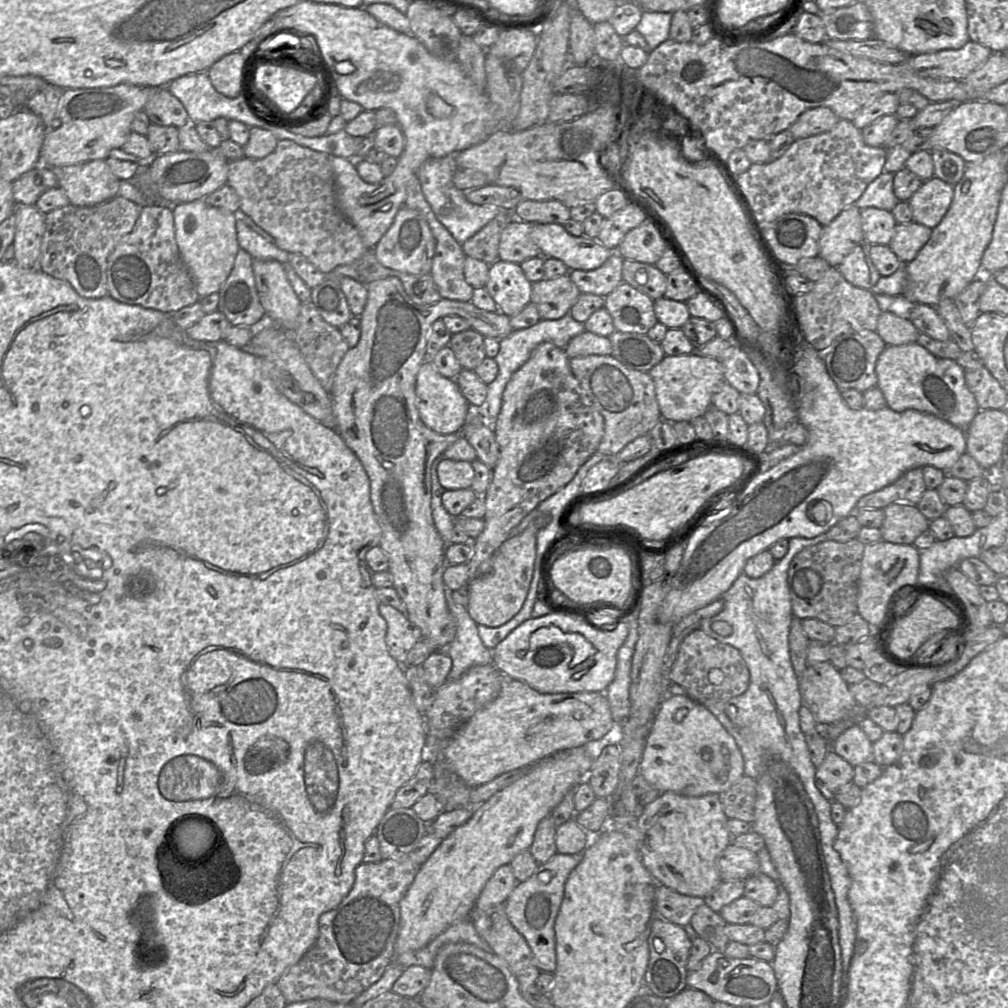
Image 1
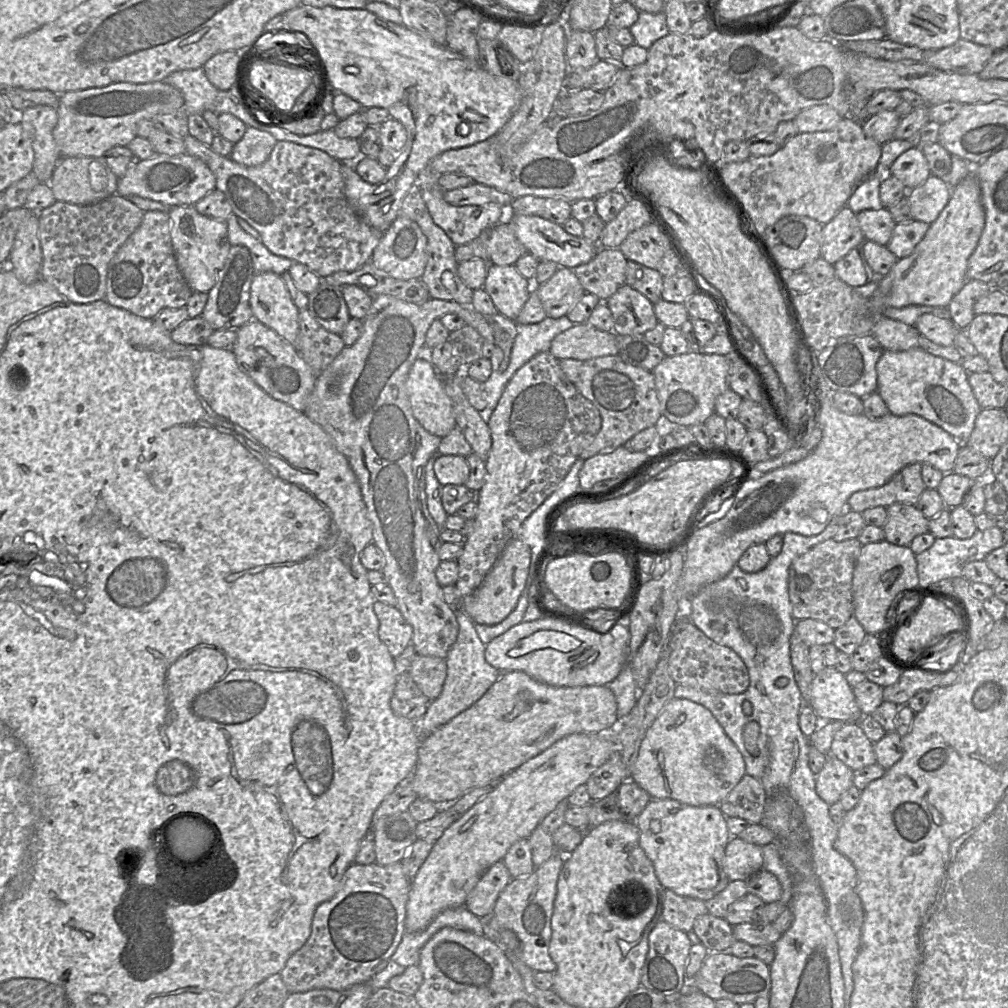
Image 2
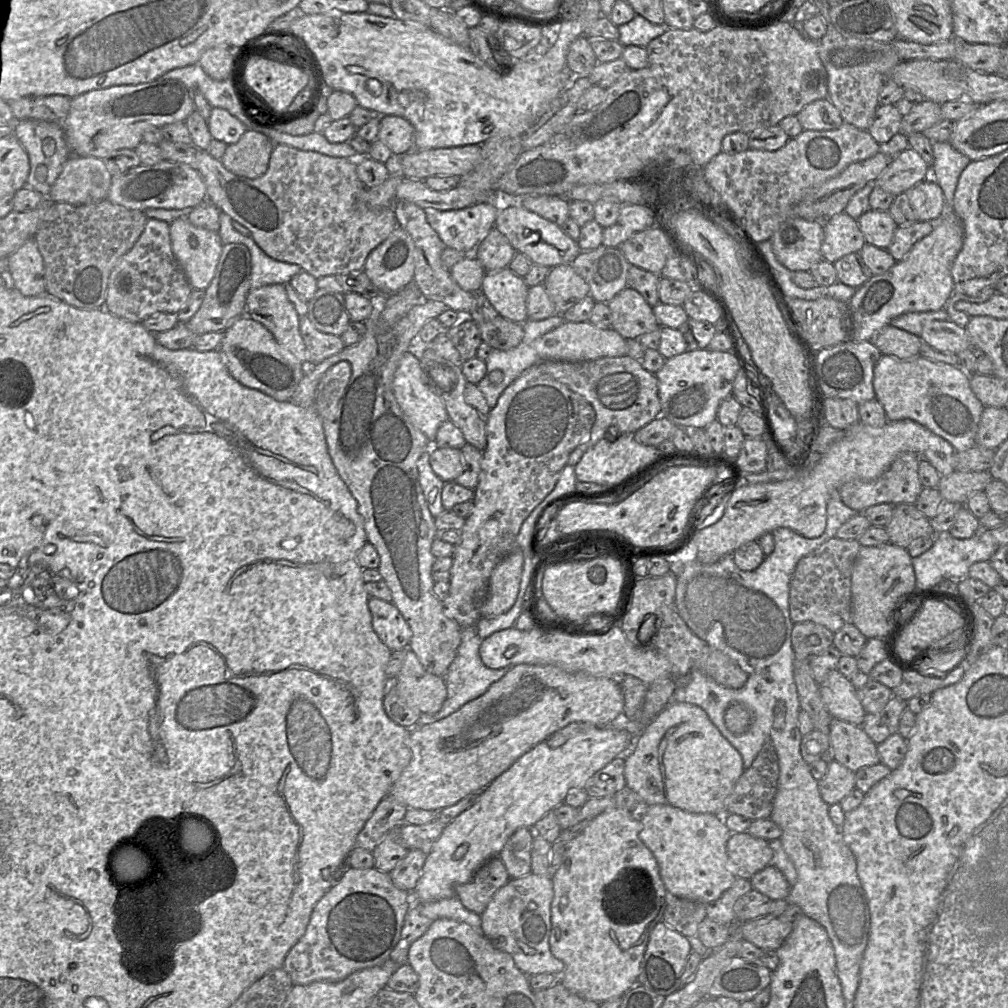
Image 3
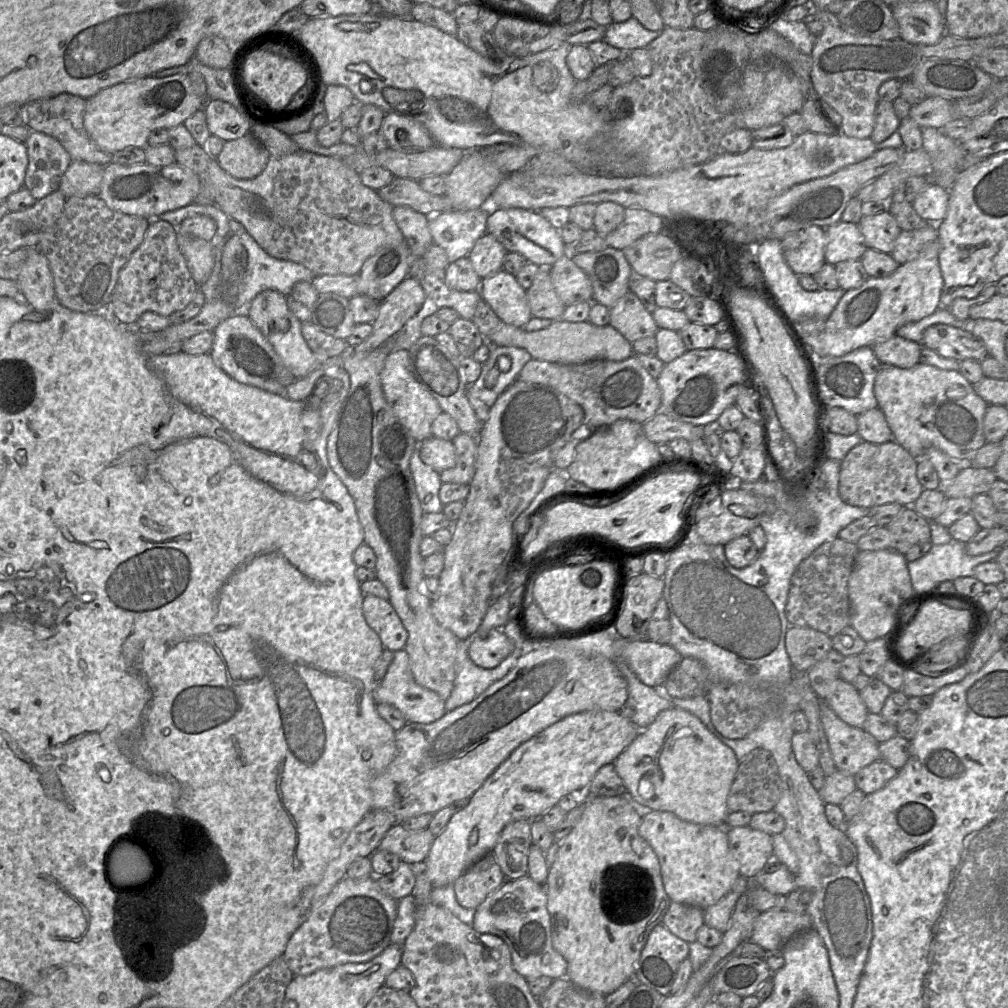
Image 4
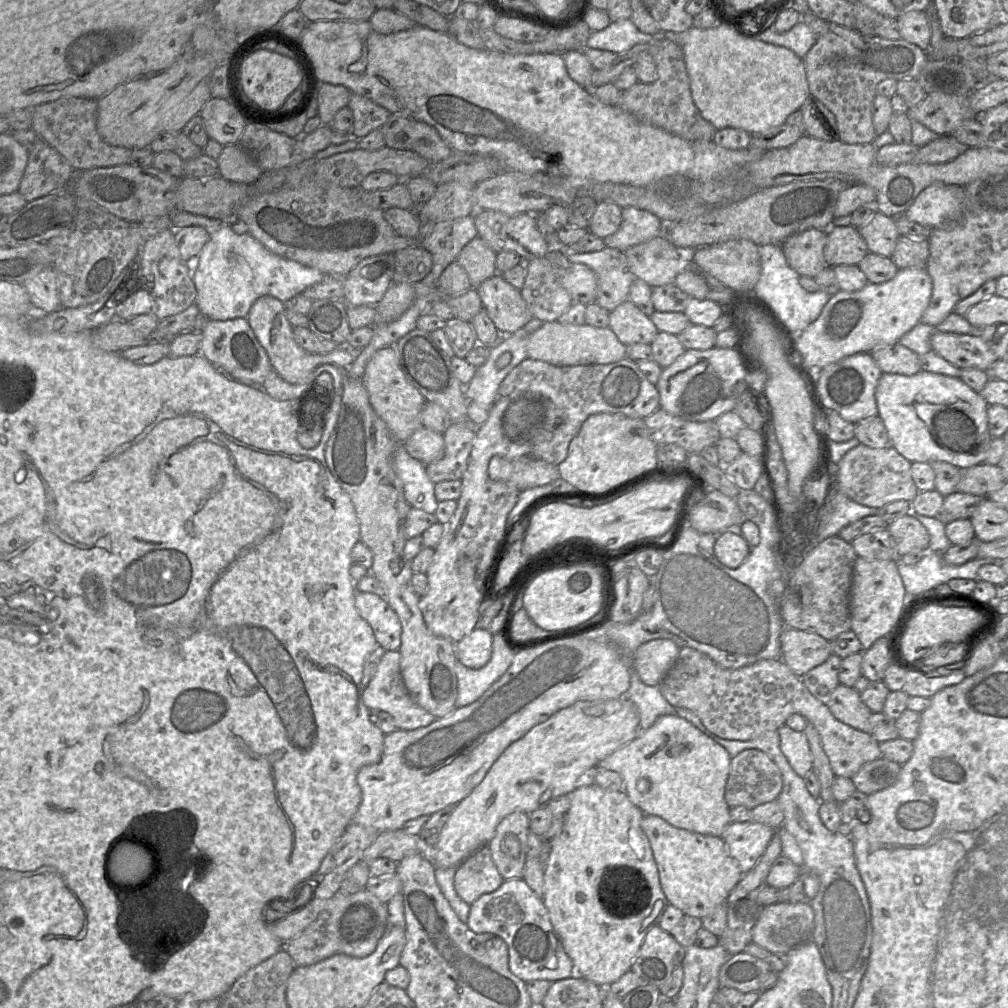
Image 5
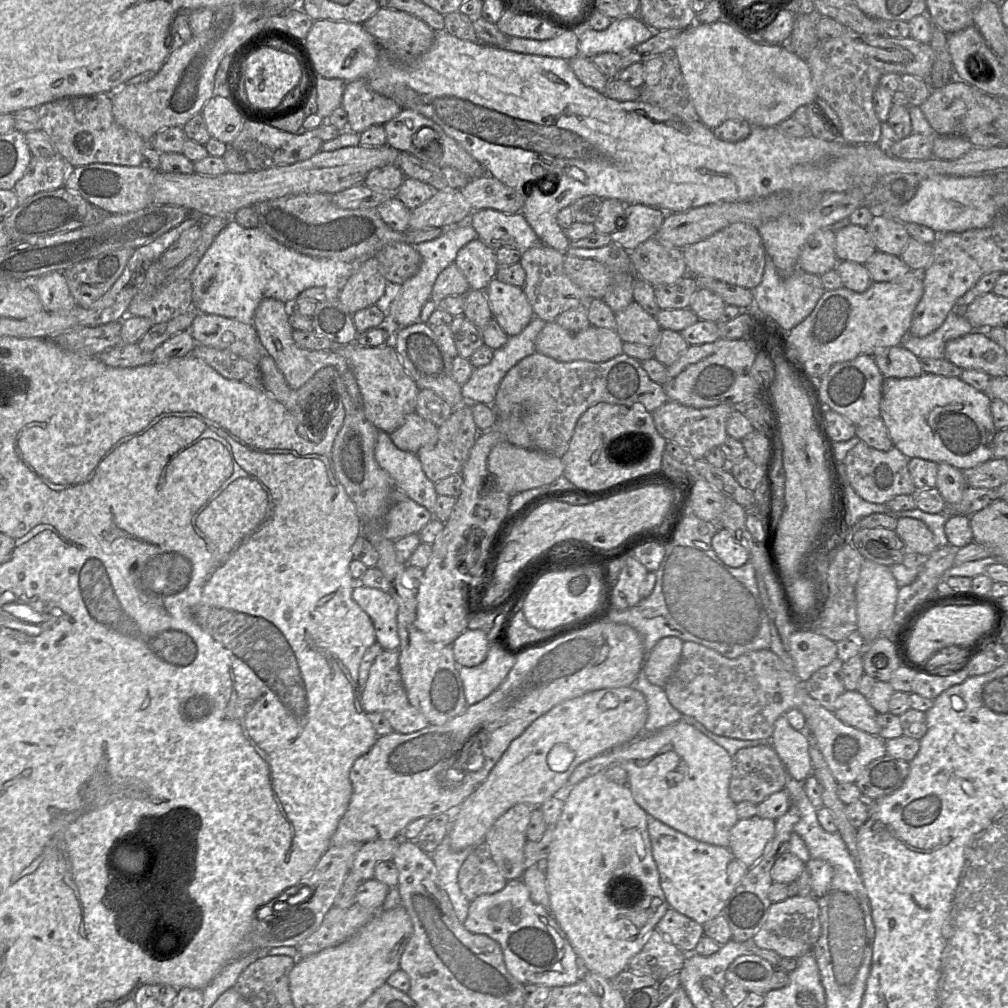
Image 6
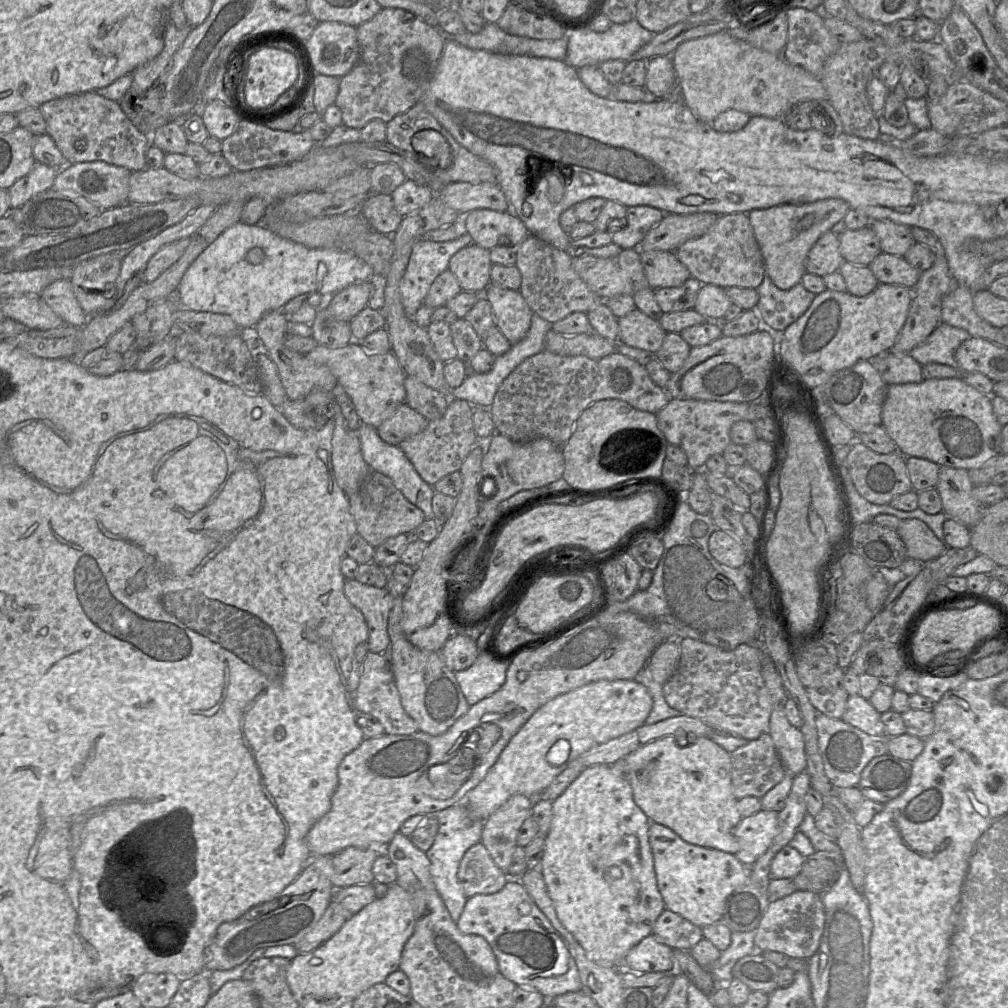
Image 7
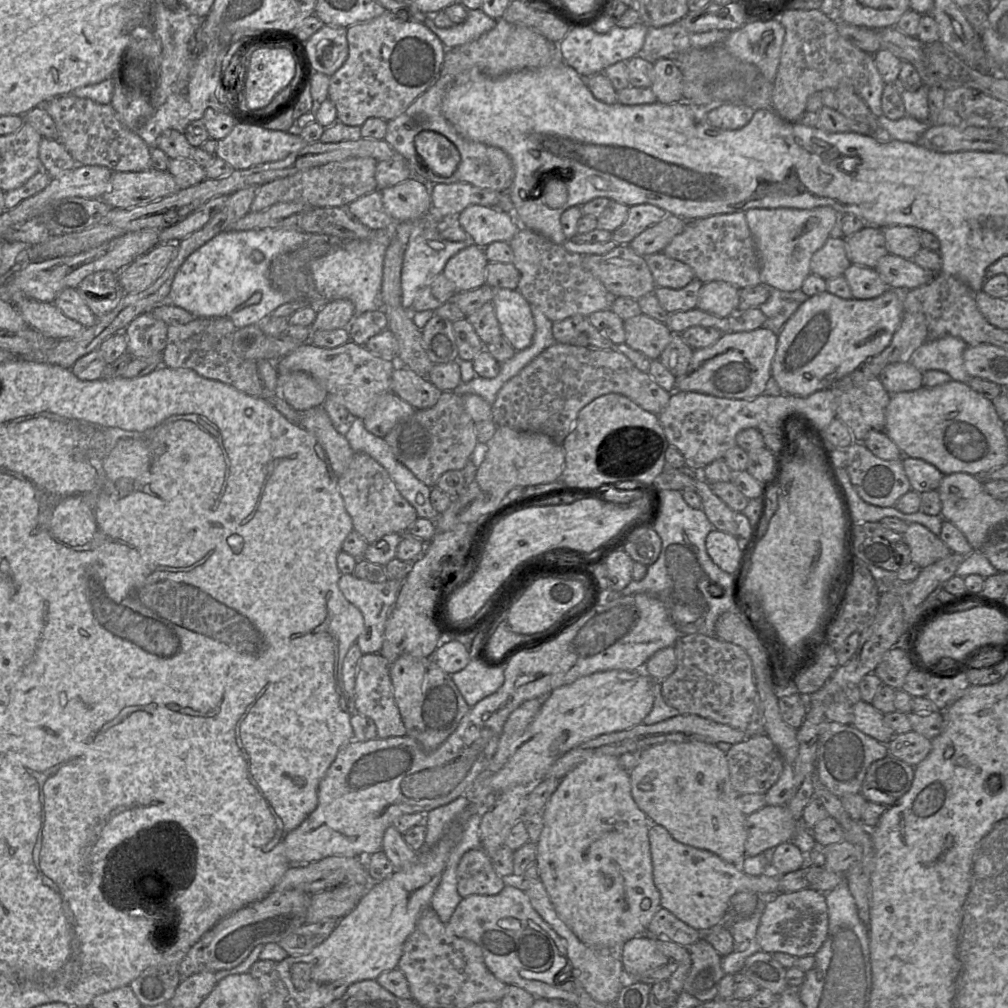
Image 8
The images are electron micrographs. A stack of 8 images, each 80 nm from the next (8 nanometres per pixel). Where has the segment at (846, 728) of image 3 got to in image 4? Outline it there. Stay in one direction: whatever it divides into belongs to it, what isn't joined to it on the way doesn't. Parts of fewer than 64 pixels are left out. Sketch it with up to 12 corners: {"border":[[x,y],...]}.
{"border":[[825,703],[820,718],[836,769],[855,776],[880,760],[879,744]]}

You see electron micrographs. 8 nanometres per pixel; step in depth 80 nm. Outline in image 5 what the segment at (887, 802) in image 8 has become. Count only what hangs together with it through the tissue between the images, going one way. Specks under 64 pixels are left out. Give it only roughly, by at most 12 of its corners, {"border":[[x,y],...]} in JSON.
{"border":[[880,757],[851,779],[871,795],[892,786],[901,768]]}

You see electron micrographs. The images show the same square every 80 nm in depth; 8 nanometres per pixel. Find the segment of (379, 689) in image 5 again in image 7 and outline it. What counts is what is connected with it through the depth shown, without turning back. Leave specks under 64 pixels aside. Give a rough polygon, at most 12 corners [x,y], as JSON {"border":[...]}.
{"border":[[368,652],[354,692],[358,713],[387,735],[418,731],[387,653]]}

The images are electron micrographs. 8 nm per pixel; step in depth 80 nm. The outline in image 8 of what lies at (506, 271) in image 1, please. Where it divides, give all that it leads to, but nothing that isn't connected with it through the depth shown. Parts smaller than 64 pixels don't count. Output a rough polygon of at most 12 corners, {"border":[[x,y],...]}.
{"border":[[494,289],[501,333],[516,351],[535,333],[531,304],[517,289]]}

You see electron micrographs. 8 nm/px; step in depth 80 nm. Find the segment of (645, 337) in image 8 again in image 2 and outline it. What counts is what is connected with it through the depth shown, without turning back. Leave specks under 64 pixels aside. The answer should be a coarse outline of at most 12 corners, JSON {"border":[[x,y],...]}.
{"border":[[626,283],[605,301],[616,335],[658,323],[653,304]]}

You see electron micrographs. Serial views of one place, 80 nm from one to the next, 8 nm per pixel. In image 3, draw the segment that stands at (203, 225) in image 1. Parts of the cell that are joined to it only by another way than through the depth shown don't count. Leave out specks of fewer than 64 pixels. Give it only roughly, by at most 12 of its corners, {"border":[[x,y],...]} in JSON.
{"border":[[181,217],[170,224],[173,253],[193,290],[212,282],[218,232]]}

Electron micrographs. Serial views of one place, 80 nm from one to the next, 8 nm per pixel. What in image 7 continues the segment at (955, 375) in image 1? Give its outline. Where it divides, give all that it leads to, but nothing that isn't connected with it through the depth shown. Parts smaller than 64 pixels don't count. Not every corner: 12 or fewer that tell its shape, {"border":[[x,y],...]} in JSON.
{"border":[[961,375],[887,385],[901,455],[969,471],[1001,454],[991,396]]}

